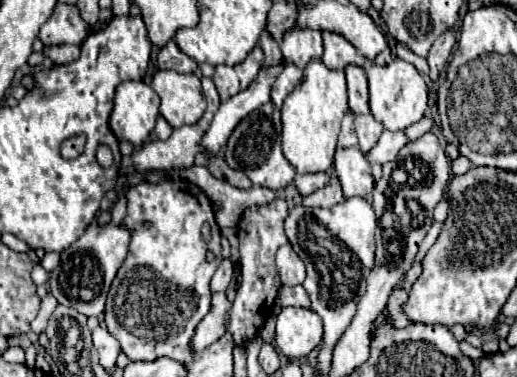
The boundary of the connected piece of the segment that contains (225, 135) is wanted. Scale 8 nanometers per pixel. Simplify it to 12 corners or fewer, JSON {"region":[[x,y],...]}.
{"region":[[262,66],[246,90],[220,104],[204,152],[218,154],[238,122],[270,100],[282,66]]}

